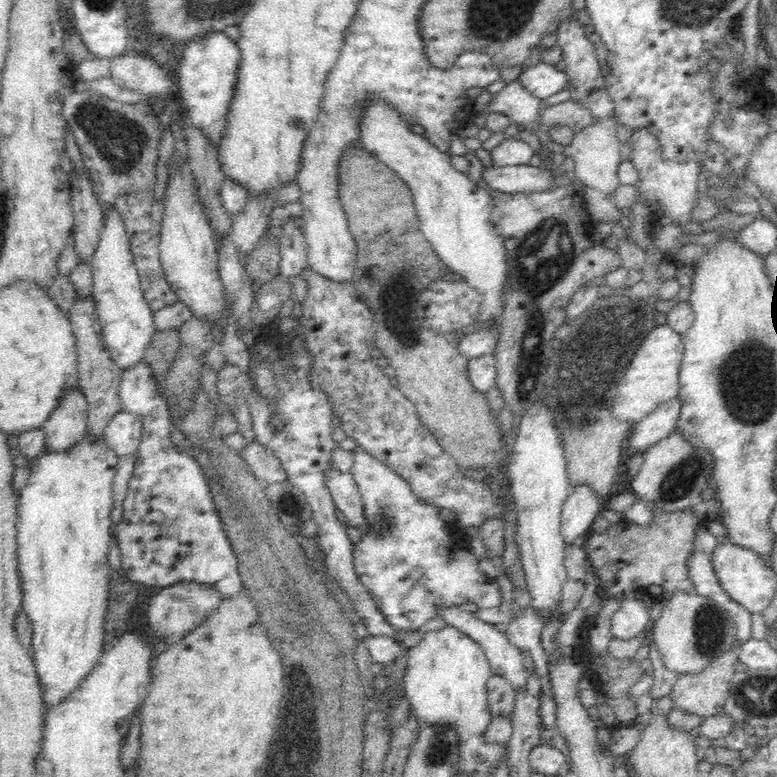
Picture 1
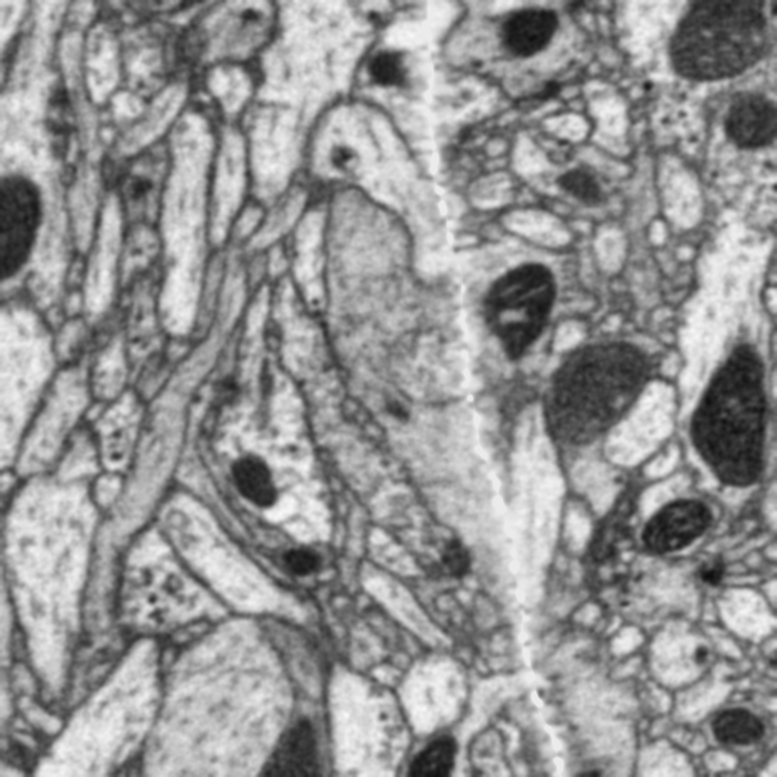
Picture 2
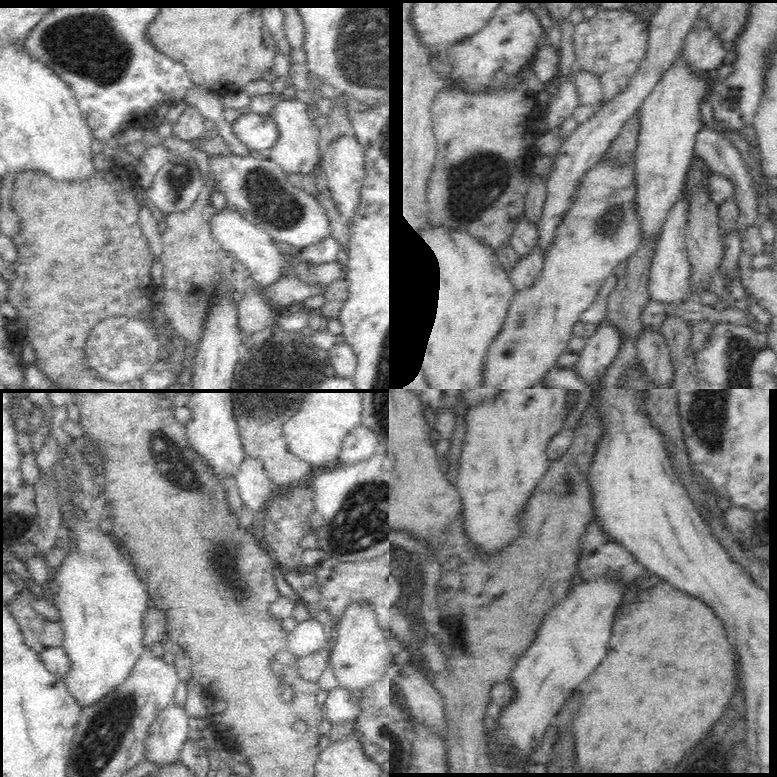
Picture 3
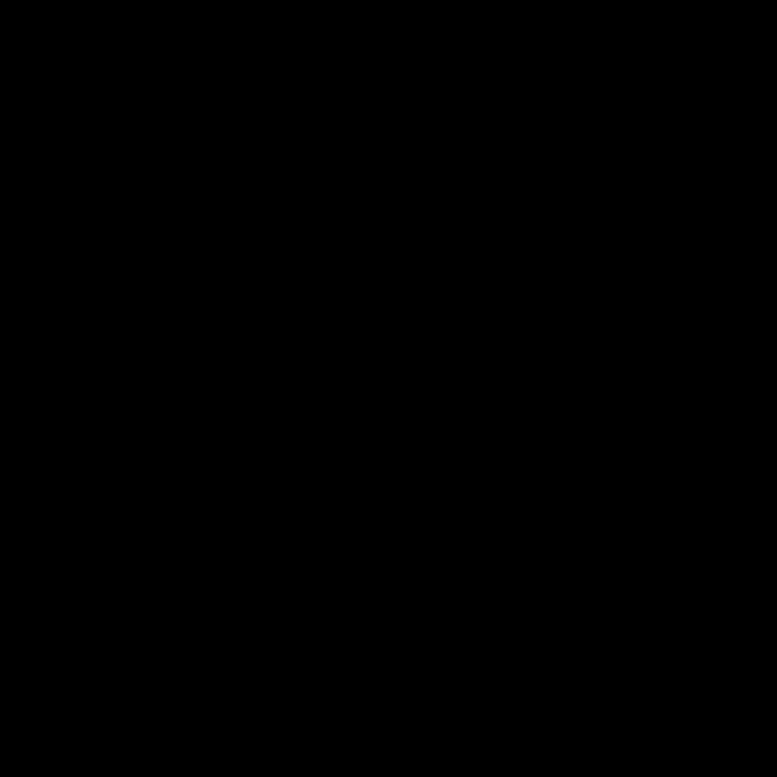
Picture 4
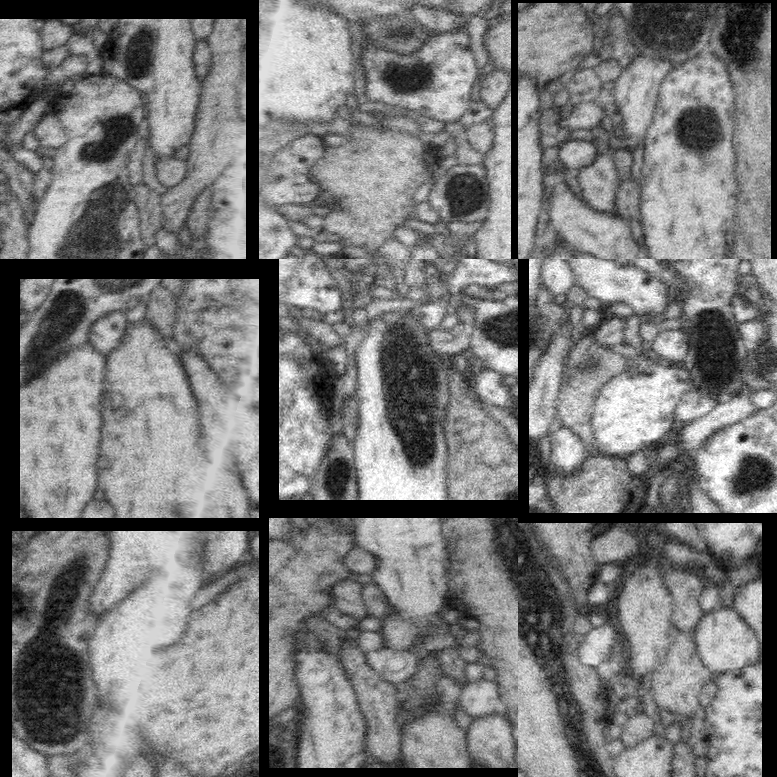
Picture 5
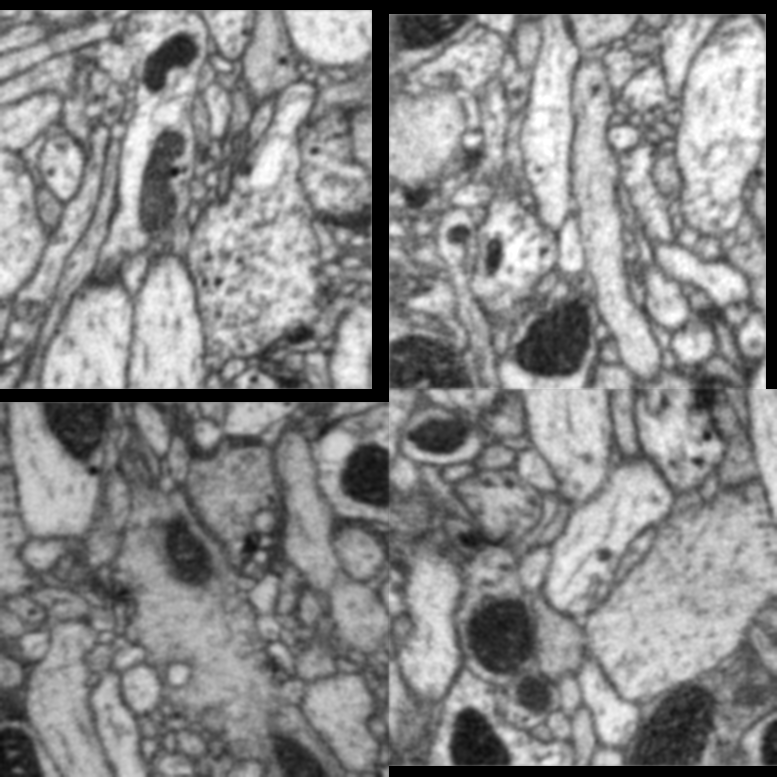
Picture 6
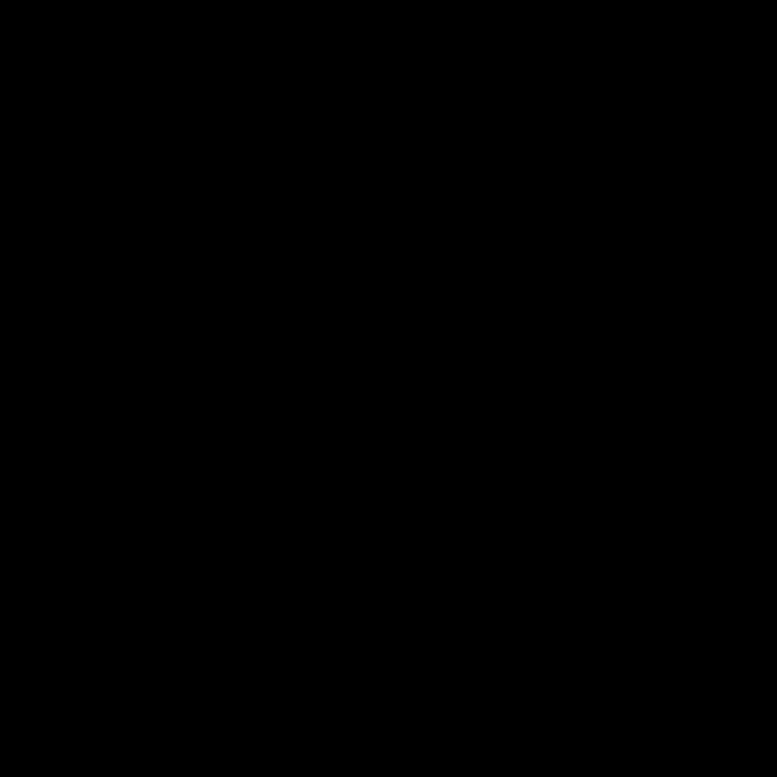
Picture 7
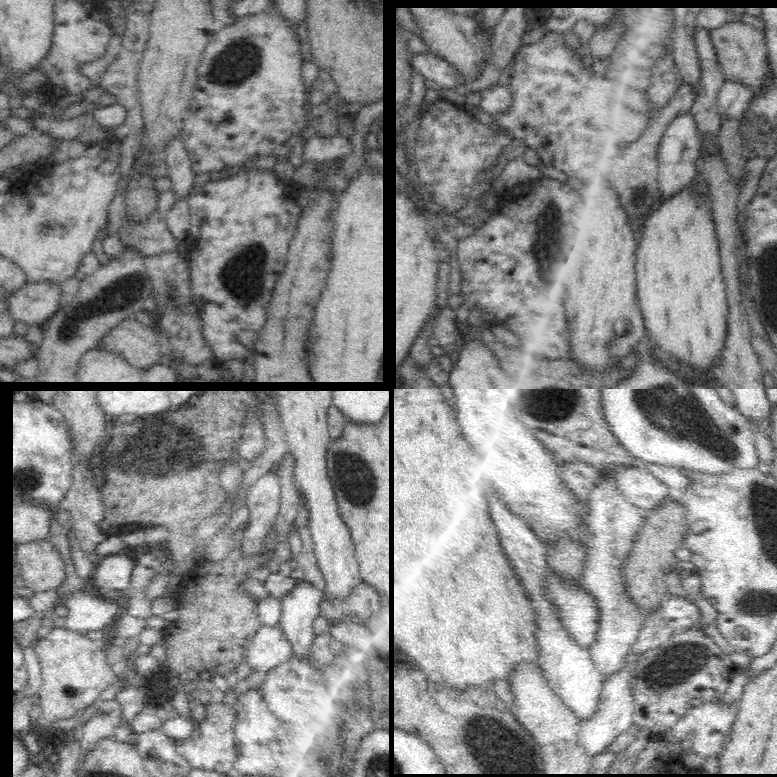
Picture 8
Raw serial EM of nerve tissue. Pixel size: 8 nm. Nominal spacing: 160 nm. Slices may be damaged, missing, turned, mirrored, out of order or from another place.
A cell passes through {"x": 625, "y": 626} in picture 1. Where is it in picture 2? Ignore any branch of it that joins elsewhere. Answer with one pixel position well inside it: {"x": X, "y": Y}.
{"x": 630, "y": 638}

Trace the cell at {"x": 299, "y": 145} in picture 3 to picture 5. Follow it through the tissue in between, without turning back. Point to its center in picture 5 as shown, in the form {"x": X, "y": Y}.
{"x": 599, "y": 182}

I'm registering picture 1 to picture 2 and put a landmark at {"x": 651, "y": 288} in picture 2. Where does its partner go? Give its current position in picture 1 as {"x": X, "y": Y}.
{"x": 653, "y": 234}

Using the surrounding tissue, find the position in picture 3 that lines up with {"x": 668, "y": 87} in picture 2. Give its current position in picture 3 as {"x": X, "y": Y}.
{"x": 336, "y": 102}

